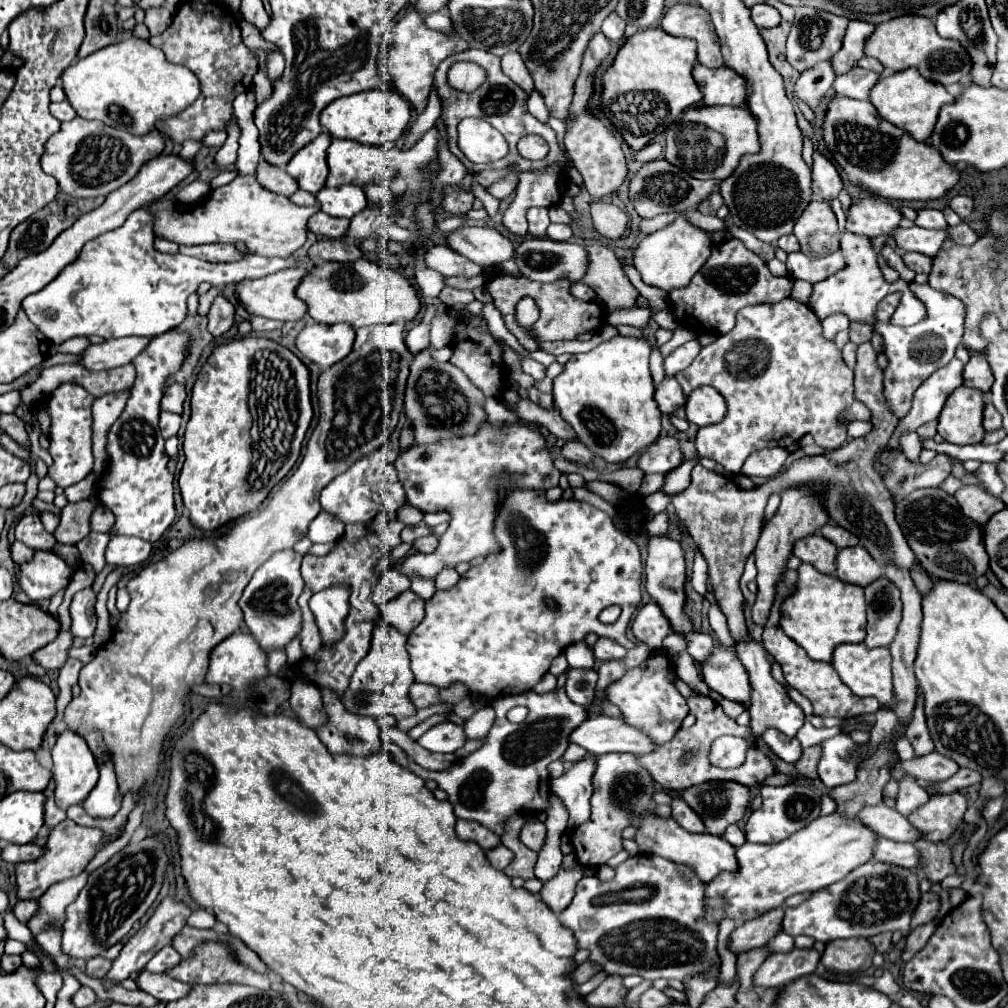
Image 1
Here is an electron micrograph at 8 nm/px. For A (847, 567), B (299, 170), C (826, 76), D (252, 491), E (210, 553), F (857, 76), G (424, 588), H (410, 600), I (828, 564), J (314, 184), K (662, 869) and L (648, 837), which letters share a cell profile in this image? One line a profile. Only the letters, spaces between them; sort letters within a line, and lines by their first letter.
A
B J
C
D
E
F
G
H
I
K
L

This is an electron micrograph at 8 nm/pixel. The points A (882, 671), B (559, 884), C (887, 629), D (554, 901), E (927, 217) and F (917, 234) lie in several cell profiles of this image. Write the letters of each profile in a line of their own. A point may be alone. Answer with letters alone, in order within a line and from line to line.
A
B D
C
E
F

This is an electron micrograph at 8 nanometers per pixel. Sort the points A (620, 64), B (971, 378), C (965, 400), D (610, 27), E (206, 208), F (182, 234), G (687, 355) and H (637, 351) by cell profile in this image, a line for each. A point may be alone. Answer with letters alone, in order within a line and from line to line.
A
B
C
D
E F
G
H

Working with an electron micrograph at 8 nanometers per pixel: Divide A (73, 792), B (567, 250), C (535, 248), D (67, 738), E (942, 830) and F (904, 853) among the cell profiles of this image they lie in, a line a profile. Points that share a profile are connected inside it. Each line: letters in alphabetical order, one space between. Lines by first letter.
A D
B C
E
F

